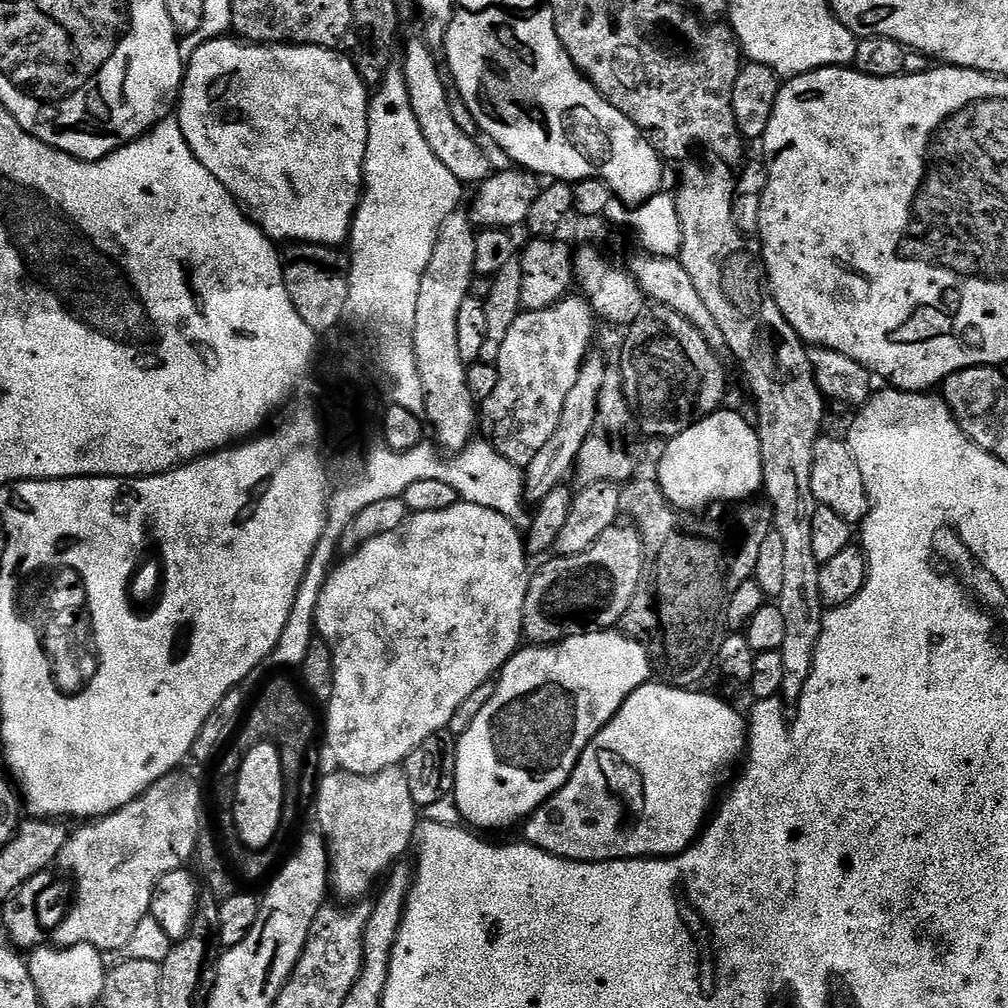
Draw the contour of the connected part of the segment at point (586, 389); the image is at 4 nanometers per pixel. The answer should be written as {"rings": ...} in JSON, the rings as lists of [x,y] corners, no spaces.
{"rings":[[[597,354],[589,355],[585,360],[582,370],[578,376],[578,382],[574,382],[574,390],[570,390],[569,397],[566,398],[566,407],[562,409],[562,422],[558,422],[558,430],[554,430],[554,435],[550,437],[550,442],[534,454],[534,462],[530,462],[524,468],[524,499],[529,505],[540,504],[550,490],[561,487],[561,484],[576,467],[578,450],[582,450],[582,442],[586,442],[586,434],[590,434],[590,429],[594,427],[594,418],[598,414],[598,393],[602,390],[602,382],[606,382],[606,374],[610,371],[609,365],[604,365],[604,360]]]}

